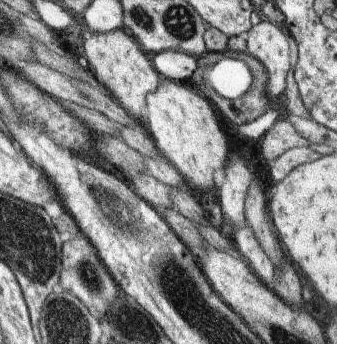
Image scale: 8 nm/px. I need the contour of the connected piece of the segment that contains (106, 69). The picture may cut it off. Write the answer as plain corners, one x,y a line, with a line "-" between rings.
124,28
104,33
92,32
84,39
84,55
94,77
112,93
112,97
128,115
146,122
146,95
156,91
161,75
154,69
149,54
142,51
135,37

